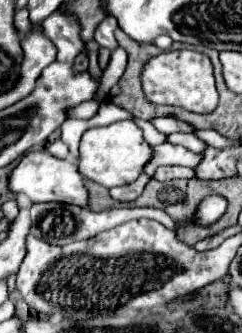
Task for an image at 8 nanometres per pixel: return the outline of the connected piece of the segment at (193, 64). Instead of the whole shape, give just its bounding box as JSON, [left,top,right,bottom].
[141,49,218,114]

